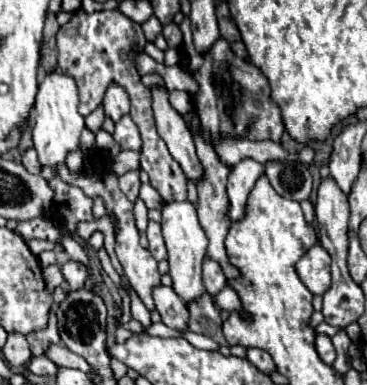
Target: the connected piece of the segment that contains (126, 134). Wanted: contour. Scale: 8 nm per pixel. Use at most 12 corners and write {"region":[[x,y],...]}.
{"region":[[128,114],[112,136],[124,150],[140,150],[138,126]]}

